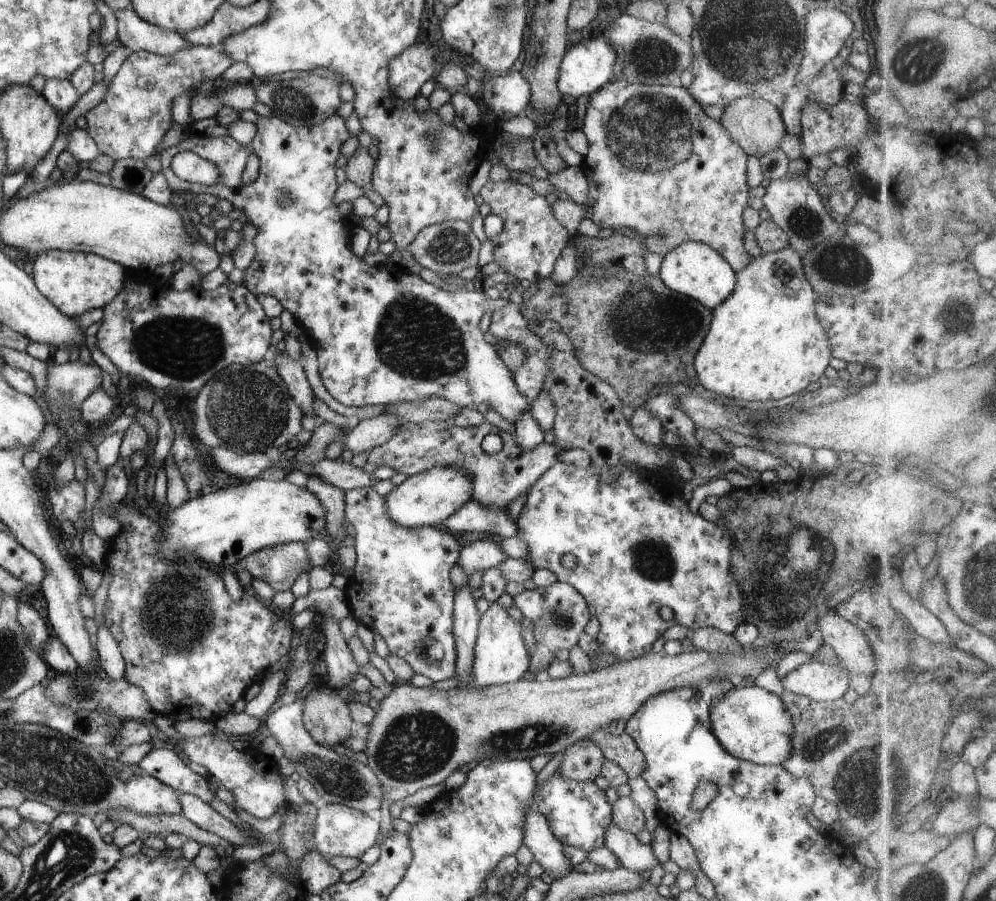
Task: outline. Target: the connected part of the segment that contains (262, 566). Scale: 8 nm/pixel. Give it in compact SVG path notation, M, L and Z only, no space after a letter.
M288 542L270 546L242 558L237 564L253 578L268 583L277 592L291 591L304 570L312 568L308 542Z

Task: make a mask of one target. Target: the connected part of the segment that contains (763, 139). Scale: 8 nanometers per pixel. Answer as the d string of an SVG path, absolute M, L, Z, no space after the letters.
M746 96L742 99L732 100L725 109L719 122L747 156L755 156L760 159L766 152L772 152L780 147L786 128L780 110L776 106L762 98Z

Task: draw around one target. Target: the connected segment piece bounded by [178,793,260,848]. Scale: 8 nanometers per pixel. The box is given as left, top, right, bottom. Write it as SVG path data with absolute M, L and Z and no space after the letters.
M178 793L178 800L182 804L181 815L202 830L209 831L218 838L228 841L234 848L246 844L260 844L253 836L241 834L240 828L216 812L204 800L189 793Z

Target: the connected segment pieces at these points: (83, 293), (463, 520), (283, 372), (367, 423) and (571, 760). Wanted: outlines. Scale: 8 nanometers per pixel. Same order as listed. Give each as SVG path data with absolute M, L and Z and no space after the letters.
M58 250L38 256L32 270L40 292L70 318L106 307L120 293L128 275L120 264L106 258L91 253Z
M471 501L446 518L442 526L448 532L478 532L500 538L512 537L518 532L518 526L508 513L506 508L486 508L484 504Z
M282 353L273 357L273 362L278 368L280 377L286 384L291 400L302 410L304 416L313 416L313 406L316 398L308 383L302 364L298 361L290 360L290 358L284 358Z
M376 416L376 418L354 422L344 436L344 447L354 455L371 452L375 447L390 440L401 423L392 416Z
M580 740L570 746L563 752L563 757L558 772L576 782L595 782L606 761L602 748L590 740Z

